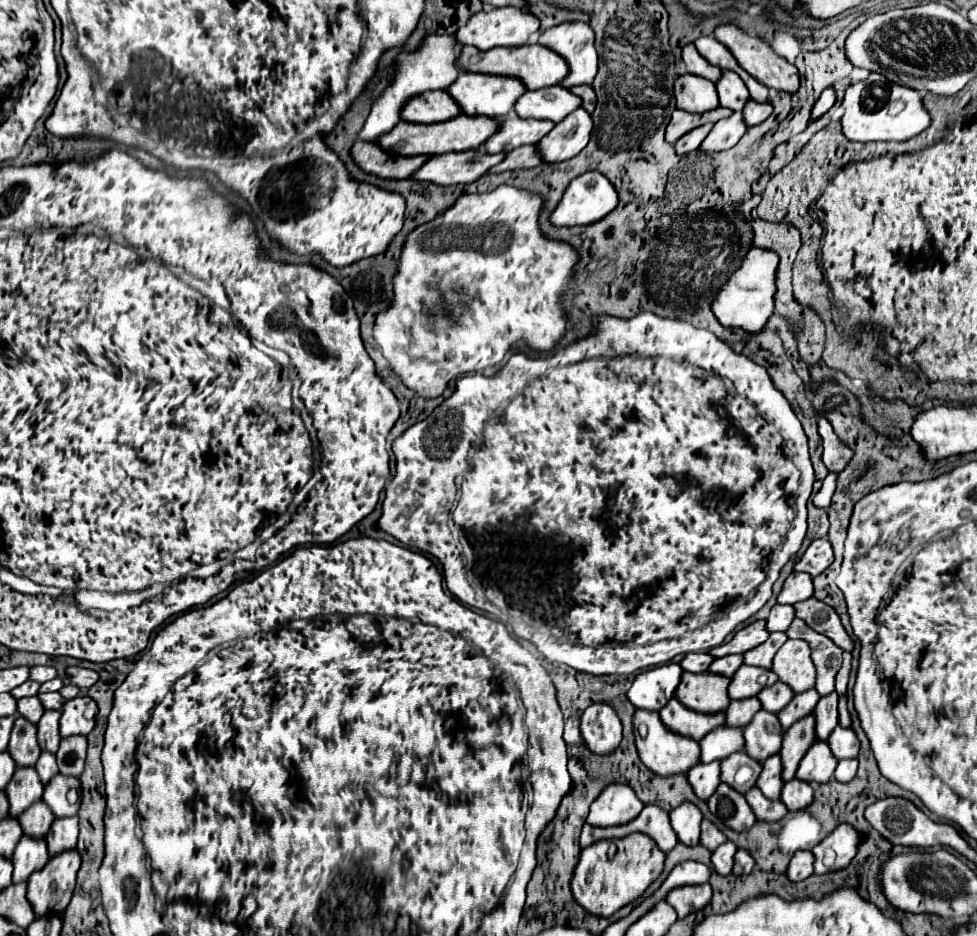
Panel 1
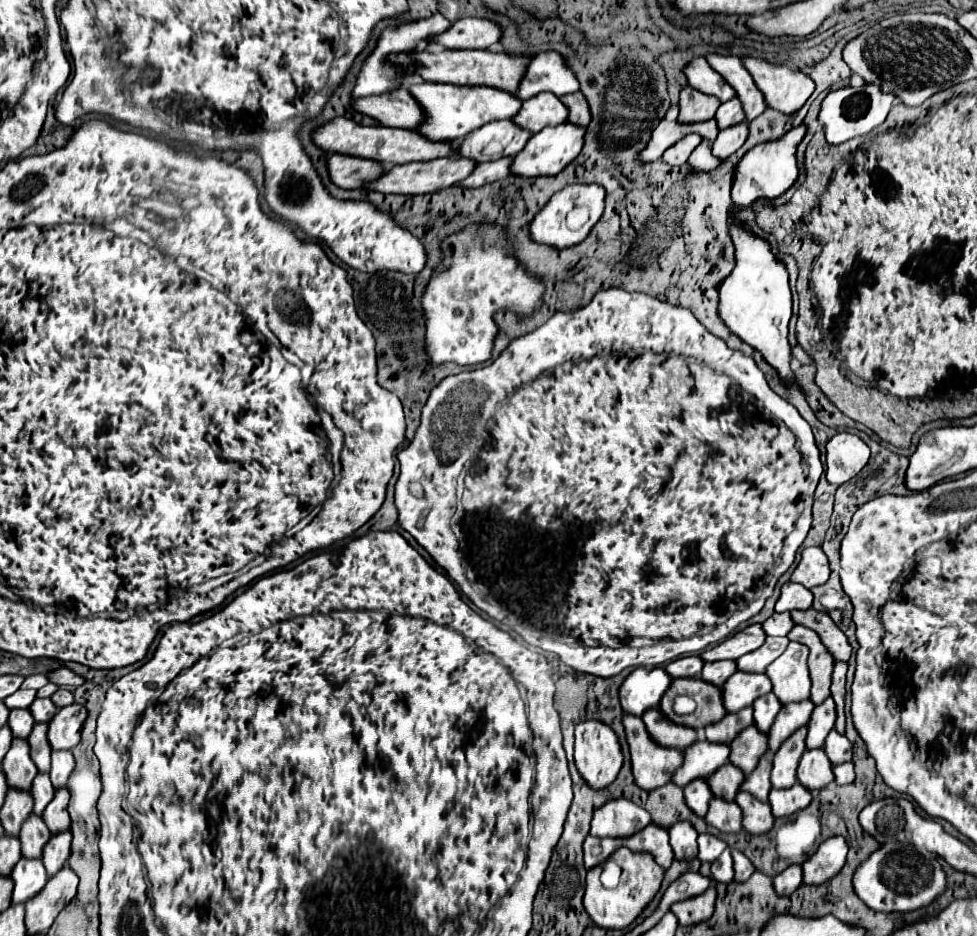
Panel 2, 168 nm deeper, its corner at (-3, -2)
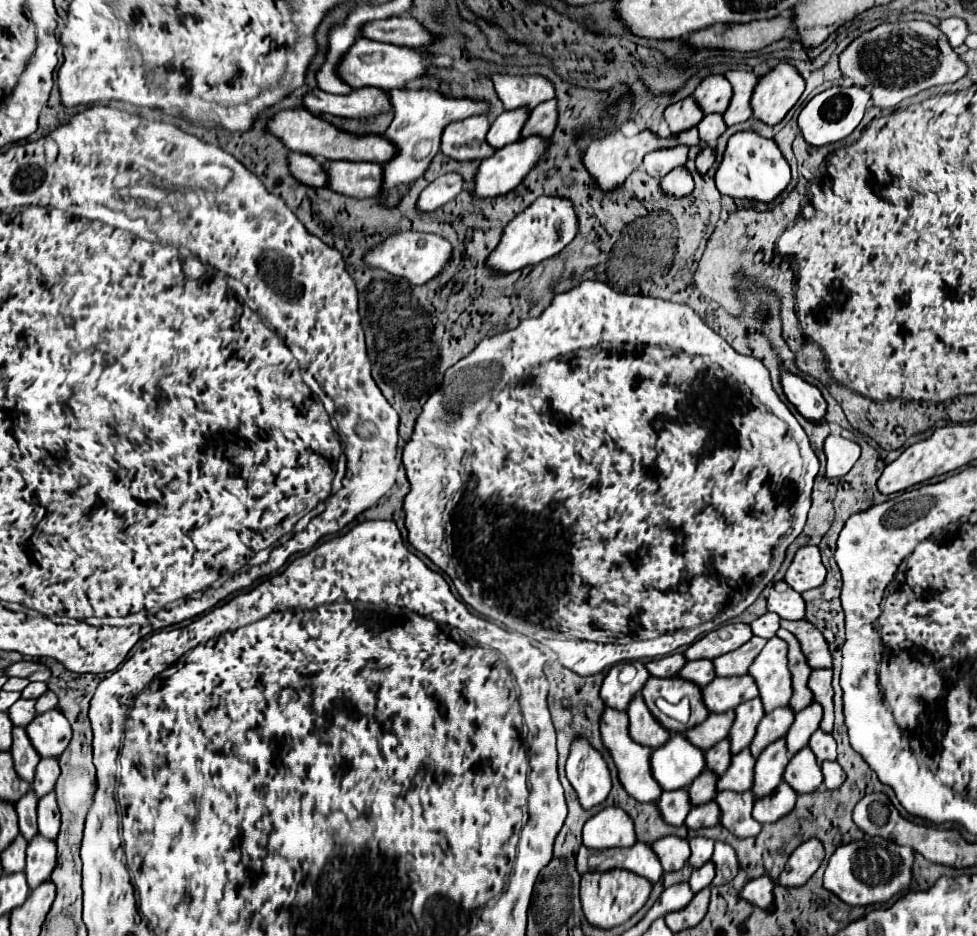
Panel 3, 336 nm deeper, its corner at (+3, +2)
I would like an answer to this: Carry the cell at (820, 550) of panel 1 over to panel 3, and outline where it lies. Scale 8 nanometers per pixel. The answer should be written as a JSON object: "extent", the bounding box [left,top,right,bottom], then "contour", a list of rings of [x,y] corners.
{"extent":[785,547,825,593],"contour":[[[801,547],[795,553],[793,563],[785,573],[785,583],[789,583],[797,593],[821,587],[825,581],[825,567],[821,563],[821,553],[817,547]]]}

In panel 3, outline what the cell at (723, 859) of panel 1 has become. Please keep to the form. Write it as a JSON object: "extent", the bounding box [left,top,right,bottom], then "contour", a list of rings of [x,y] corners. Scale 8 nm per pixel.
{"extent":[689,861,715,893],"contour":[[[707,861],[707,865],[699,867],[699,869],[693,869],[691,877],[689,877],[689,885],[691,885],[691,891],[693,893],[699,893],[703,887],[709,887],[711,885],[711,879],[715,877],[715,865],[711,861]]]}

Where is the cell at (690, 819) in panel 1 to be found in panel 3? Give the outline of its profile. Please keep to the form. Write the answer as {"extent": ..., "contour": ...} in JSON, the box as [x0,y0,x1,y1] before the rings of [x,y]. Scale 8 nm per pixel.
{"extent":[651,835,689,871],"contour":[[[673,835],[661,837],[651,845],[651,849],[655,849],[655,855],[659,857],[663,871],[677,871],[689,859],[689,841]]]}

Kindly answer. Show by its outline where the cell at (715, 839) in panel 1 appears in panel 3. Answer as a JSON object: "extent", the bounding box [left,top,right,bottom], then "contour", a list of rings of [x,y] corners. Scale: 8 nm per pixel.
{"extent":[689,837,713,867],"contour":[[[695,837],[689,841],[691,847],[691,857],[689,857],[689,865],[691,867],[701,867],[703,863],[707,863],[713,855],[713,839],[705,839],[705,837]]]}

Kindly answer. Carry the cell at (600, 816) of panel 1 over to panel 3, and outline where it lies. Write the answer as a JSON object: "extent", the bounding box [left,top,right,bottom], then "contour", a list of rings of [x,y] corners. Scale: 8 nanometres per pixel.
{"extent":[583,807,635,849],"contour":[[[605,807],[583,827],[583,845],[589,849],[615,849],[635,845],[631,817],[617,807]]]}

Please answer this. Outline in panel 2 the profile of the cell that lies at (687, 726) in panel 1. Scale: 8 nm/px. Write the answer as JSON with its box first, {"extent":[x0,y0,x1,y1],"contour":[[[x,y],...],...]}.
{"extent":[641,709,697,751],"contour":[[[649,709],[641,719],[647,725],[647,731],[651,733],[651,737],[663,747],[683,751],[685,747],[693,745],[693,741],[697,741],[695,729],[671,723],[667,717],[663,717],[663,713],[659,709]]]}

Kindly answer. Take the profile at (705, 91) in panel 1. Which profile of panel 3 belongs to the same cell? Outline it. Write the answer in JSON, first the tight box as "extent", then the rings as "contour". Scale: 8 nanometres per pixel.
{"extent":[665,97,703,135],"contour":[[[687,97],[679,103],[673,103],[665,109],[665,121],[667,121],[673,135],[683,133],[691,127],[697,127],[701,119],[703,119],[703,111],[699,109],[699,105],[695,103],[693,97]]]}

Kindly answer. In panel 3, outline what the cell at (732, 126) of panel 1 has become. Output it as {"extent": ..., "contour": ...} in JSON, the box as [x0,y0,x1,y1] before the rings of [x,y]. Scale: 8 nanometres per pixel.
{"extent":[661,167,693,197],"contour":[[[685,167],[673,169],[661,179],[661,191],[673,197],[685,197],[693,191],[693,179]]]}

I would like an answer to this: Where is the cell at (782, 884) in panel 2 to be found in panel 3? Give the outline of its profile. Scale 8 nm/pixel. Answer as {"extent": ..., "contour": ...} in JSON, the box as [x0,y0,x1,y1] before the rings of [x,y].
{"extent":[739,875,775,909],"contour":[[[763,875],[763,877],[747,881],[747,885],[743,887],[743,893],[739,893],[739,897],[751,901],[753,905],[759,905],[761,909],[767,909],[773,903],[773,887],[775,887],[775,881],[771,881],[767,875]]]}

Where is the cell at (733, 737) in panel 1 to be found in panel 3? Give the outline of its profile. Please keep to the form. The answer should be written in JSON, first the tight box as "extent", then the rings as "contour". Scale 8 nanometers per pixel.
{"extent":[651,733,703,791],"contour":[[[681,733],[651,753],[651,773],[663,791],[685,789],[703,771],[703,751],[691,745]]]}

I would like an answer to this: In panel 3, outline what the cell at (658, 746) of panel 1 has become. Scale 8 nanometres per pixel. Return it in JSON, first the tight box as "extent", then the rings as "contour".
{"extent":[599,707,663,803],"contour":[[[605,707],[603,715],[601,715],[601,723],[599,723],[599,731],[601,731],[601,741],[605,745],[605,749],[609,751],[617,773],[619,773],[619,781],[623,785],[623,789],[627,791],[629,797],[633,797],[639,803],[651,803],[651,801],[659,801],[663,789],[659,789],[659,783],[653,779],[651,775],[651,765],[649,765],[649,757],[651,757],[651,749],[637,745],[635,741],[631,741],[629,737],[629,721],[627,721],[627,713],[625,711],[617,711],[617,709],[609,709]]]}

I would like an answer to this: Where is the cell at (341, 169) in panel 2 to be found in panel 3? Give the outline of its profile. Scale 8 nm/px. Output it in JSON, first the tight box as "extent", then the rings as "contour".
{"extent":[287,153,327,187],"contour":[[[289,153],[287,155],[287,165],[289,173],[303,185],[313,185],[313,187],[325,187],[327,175],[321,169],[321,163],[309,155],[303,153]]]}

